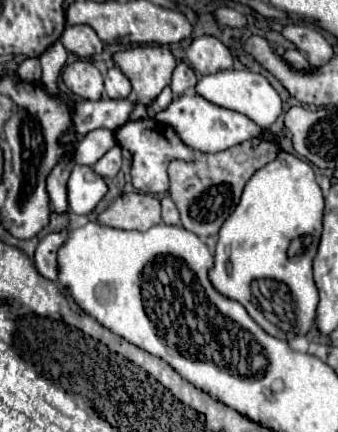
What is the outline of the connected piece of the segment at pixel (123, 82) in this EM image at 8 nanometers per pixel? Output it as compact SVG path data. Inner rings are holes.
M117 66L111 68L105 76L105 94L109 98L127 98L129 92L131 92L131 84L127 76Z

